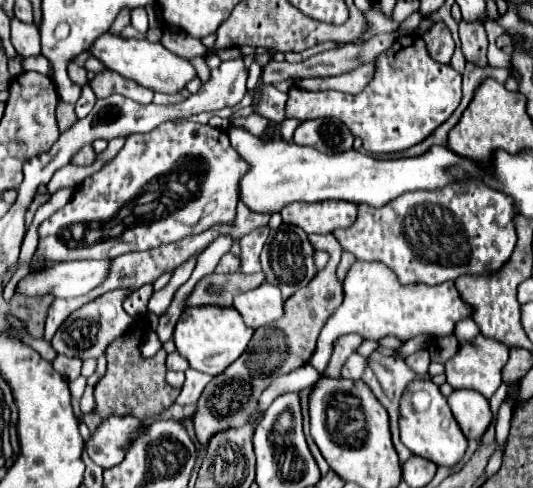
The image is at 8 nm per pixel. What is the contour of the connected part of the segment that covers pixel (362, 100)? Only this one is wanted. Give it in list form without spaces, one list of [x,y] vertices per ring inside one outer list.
[[[400,35],[390,49],[374,59],[374,77],[358,95],[340,91],[306,91],[298,85],[288,89],[288,119],[340,119],[354,137],[362,139],[368,153],[398,153],[424,141],[458,107],[462,75],[450,65],[430,59],[422,37]]]

